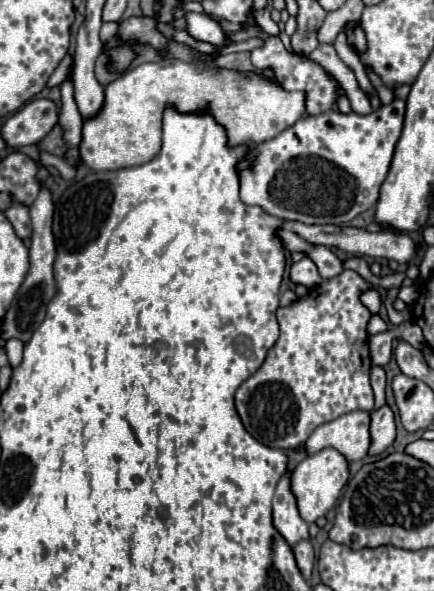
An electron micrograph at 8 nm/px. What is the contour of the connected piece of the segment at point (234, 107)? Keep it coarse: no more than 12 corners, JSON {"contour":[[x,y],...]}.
{"contour":[[146,62],[82,122],[92,170],[146,164],[162,112],[210,112],[232,146],[304,116],[306,94],[258,74]]}

